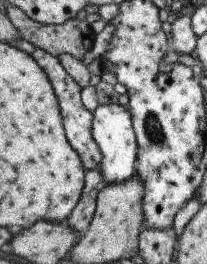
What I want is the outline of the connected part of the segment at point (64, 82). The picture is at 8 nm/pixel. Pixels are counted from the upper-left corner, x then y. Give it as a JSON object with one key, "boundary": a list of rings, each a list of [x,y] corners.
{"boundary":[[[34,47],[33,52],[30,55],[35,63],[43,70],[57,100],[59,100],[59,111],[61,120],[63,120],[63,131],[65,132],[65,138],[69,142],[69,146],[75,150],[75,154],[79,160],[81,160],[81,165],[84,170],[92,170],[98,167],[99,160],[101,160],[101,154],[99,148],[95,146],[93,138],[91,138],[91,120],[93,116],[91,112],[88,112],[83,107],[80,102],[80,90],[81,88],[75,84],[75,82],[65,73],[65,70],[61,67],[59,60],[55,56],[51,56],[43,50],[39,50],[39,47]]]}

